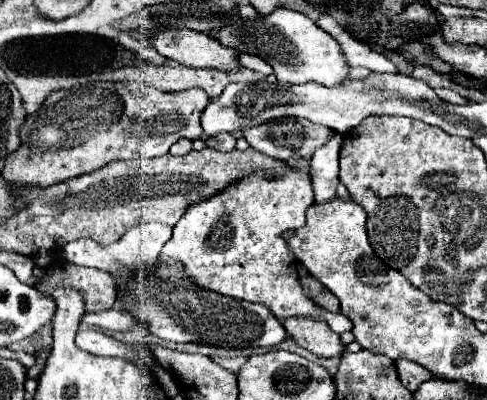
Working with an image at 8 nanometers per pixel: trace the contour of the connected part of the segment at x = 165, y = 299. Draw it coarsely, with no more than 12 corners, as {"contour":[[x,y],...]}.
{"contour":[[180,262],[112,274],[122,310],[170,342],[274,348],[262,306],[190,282]]}

